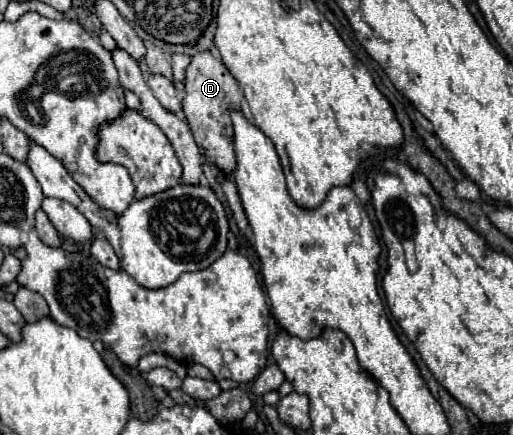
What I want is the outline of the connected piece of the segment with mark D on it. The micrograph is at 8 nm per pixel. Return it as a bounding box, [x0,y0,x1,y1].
[182,50,242,174]

